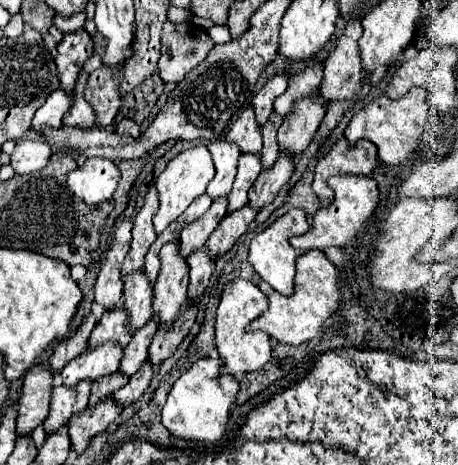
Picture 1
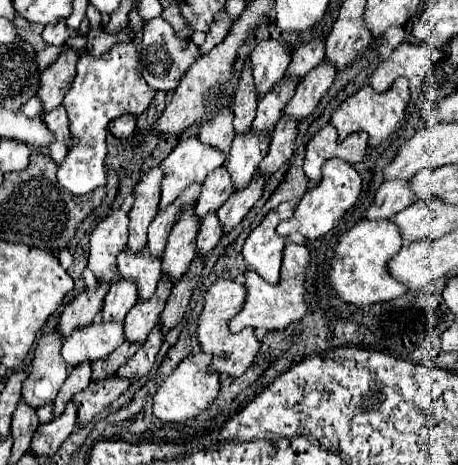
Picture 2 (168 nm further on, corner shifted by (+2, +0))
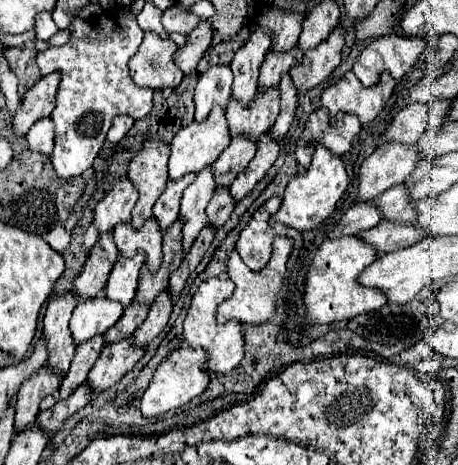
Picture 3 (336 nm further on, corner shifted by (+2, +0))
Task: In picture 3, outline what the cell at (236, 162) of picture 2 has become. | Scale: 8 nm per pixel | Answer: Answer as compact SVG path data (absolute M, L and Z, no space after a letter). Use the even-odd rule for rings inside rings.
M268 89L266 93L256 95L256 103L250 109L242 109L234 99L230 99L230 105L226 109L226 119L230 127L230 137L246 137L254 143L258 143L260 135L268 133L268 129L274 125L278 117L280 101L278 101L278 89Z

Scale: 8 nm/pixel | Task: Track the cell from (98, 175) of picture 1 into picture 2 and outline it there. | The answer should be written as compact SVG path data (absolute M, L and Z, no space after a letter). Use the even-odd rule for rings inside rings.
M132 41L116 43L112 45L104 55L94 57L88 51L84 51L78 59L76 65L76 77L72 81L70 91L66 93L62 107L66 109L68 121L70 121L70 137L74 145L68 149L64 161L58 165L58 181L64 189L68 189L74 195L86 195L94 191L100 185L106 185L106 167L104 167L104 157L106 157L106 125L116 119L118 115L124 115L126 111L130 115L140 115L148 109L148 105L154 99L154 89L146 85L146 81L138 75L138 51Z

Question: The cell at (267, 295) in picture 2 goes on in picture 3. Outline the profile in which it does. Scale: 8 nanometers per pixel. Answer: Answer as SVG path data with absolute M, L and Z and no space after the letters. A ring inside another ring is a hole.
M276 237L276 241L274 241L272 247L274 247L274 251L272 251L270 265L266 265L266 269L262 269L258 273L250 271L236 251L230 253L228 275L234 281L236 289L234 289L234 295L230 299L226 299L218 307L216 315L222 317L224 323L228 323L230 319L236 319L236 321L248 323L248 325L262 325L262 323L268 323L272 319L272 315L276 313L276 299L278 299L278 291L282 287L282 279L286 275L286 263L288 263L290 253L294 249L294 241L290 237Z

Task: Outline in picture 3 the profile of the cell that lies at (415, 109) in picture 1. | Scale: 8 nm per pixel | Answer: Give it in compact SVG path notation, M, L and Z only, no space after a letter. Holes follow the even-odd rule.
M350 71L322 93L322 105L330 111L332 124L336 122L336 113L354 113L362 125L368 125L386 109L386 101L392 97L394 87L396 81L390 73L382 73L378 85L364 87Z

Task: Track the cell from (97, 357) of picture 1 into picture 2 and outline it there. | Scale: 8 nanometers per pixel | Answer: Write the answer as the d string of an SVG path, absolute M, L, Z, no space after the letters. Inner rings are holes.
M118 321L92 323L82 329L76 329L76 333L72 333L64 341L62 357L70 367L76 367L82 361L98 361L108 357L122 343L124 333Z

